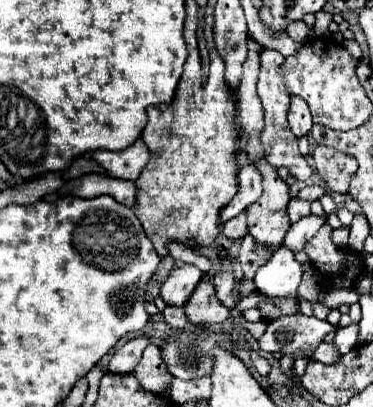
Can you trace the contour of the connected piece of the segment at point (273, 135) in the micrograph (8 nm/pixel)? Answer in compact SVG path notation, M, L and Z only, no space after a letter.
M264 50L260 54L260 80L258 80L258 96L262 100L264 106L264 130L262 130L262 154L266 156L266 162L274 168L288 168L290 176L294 176L296 180L308 180L312 178L312 168L306 162L306 158L298 152L298 140L296 136L290 132L288 126L288 106L290 106L290 96L286 94L286 86L280 74L280 66L284 62L284 56L276 50Z

